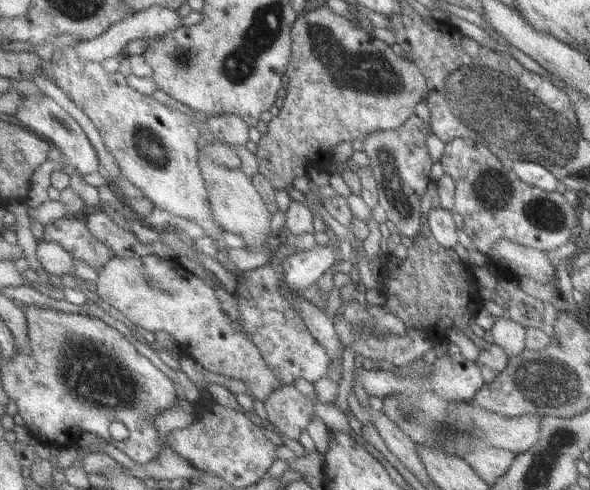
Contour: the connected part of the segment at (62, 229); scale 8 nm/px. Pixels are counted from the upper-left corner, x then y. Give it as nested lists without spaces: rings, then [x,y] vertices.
[[[86,215],[77,218],[61,218],[44,226],[40,241],[61,244],[73,257],[82,260],[96,271],[102,270],[116,258],[116,253],[110,250],[110,245],[98,240],[86,223]]]

